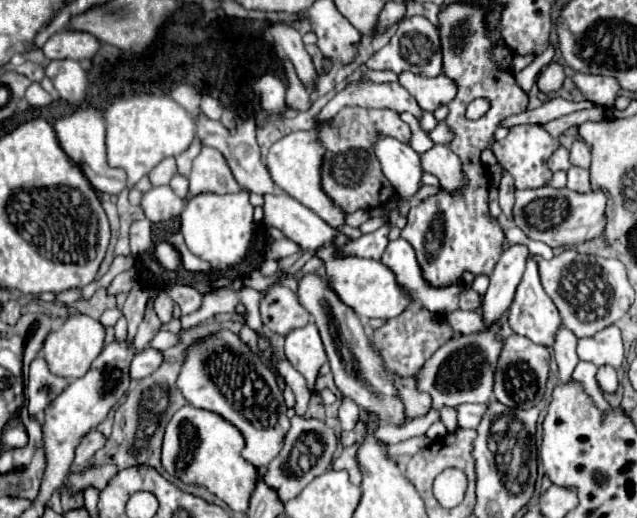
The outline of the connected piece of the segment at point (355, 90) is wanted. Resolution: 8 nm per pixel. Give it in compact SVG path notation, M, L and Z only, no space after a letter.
M351 82L341 92L337 92L333 100L319 112L319 120L329 120L329 116L337 114L343 106L391 108L397 112L411 112L417 118L421 114L417 102L409 96L409 92L405 92L405 88L401 88L399 82Z

